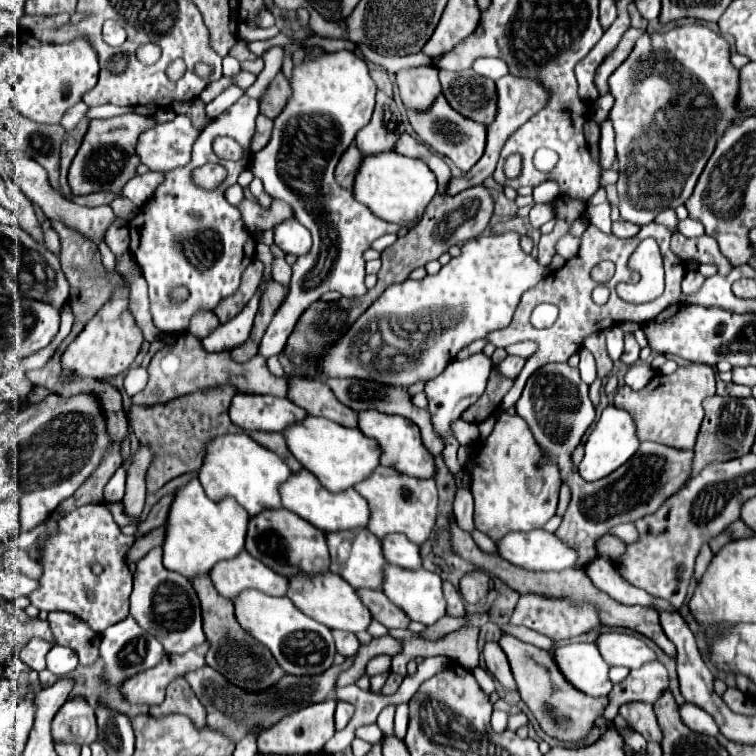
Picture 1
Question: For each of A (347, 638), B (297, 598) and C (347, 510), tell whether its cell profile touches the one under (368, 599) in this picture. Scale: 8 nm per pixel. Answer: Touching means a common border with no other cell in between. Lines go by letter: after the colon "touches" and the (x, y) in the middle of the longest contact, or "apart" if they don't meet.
A: apart
B: touches (364, 604)
C: apart

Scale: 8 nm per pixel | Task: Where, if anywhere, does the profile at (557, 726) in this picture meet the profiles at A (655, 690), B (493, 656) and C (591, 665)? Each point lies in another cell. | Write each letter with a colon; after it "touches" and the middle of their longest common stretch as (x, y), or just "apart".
A: touches (606, 706)
B: touches (509, 664)
C: touches (570, 683)

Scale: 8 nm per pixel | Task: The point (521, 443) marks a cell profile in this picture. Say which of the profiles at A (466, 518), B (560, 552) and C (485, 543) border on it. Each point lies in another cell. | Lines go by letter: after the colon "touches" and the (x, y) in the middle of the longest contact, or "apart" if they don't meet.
A: touches (473, 507)
B: touches (518, 530)
C: touches (486, 534)

